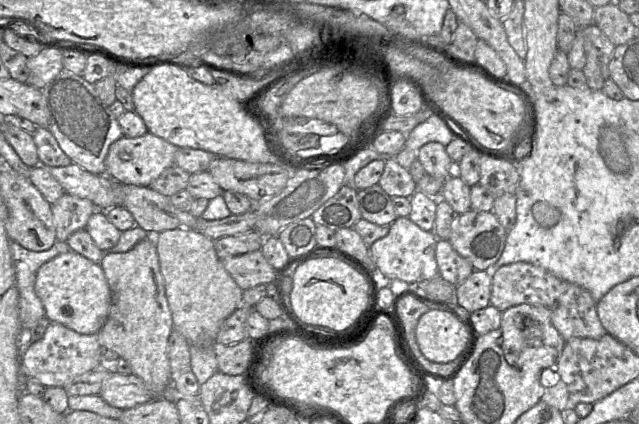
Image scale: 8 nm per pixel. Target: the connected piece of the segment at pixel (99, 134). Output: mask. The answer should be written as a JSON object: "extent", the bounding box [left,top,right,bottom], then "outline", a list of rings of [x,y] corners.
{"extent":[41,69,124,175],"outline":[[[63,69],[41,91],[49,111],[48,130],[60,148],[72,163],[93,174],[106,175],[105,158],[109,147],[124,133],[109,106],[98,97],[94,84],[87,82],[82,75]]]}

